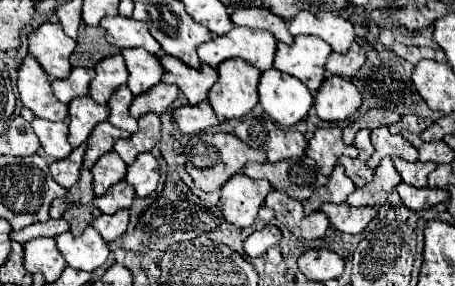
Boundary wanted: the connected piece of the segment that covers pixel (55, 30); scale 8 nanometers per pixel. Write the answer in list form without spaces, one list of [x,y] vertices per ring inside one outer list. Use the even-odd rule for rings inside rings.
[[[42,23],[28,35],[28,53],[36,57],[50,79],[64,79],[70,73],[70,55],[74,51],[74,39],[62,33],[58,23]]]

